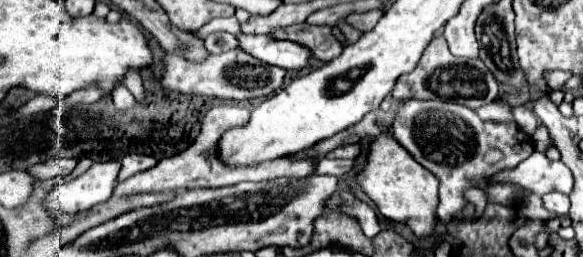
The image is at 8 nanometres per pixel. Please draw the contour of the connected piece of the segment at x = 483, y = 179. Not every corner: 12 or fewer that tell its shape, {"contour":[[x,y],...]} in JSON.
{"contour":[[457,102],[397,104],[395,140],[439,180],[443,224],[471,184],[533,154],[517,122],[483,122]]}

